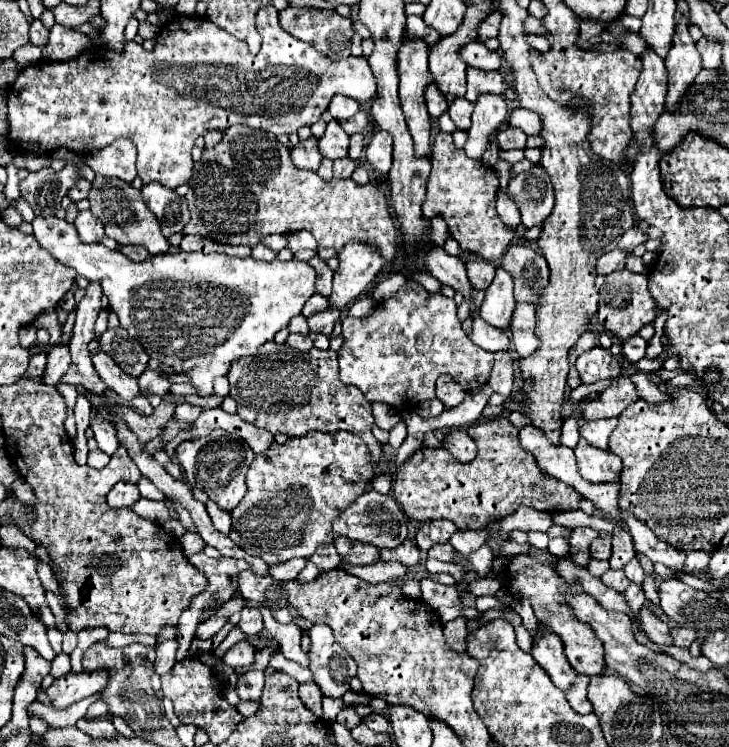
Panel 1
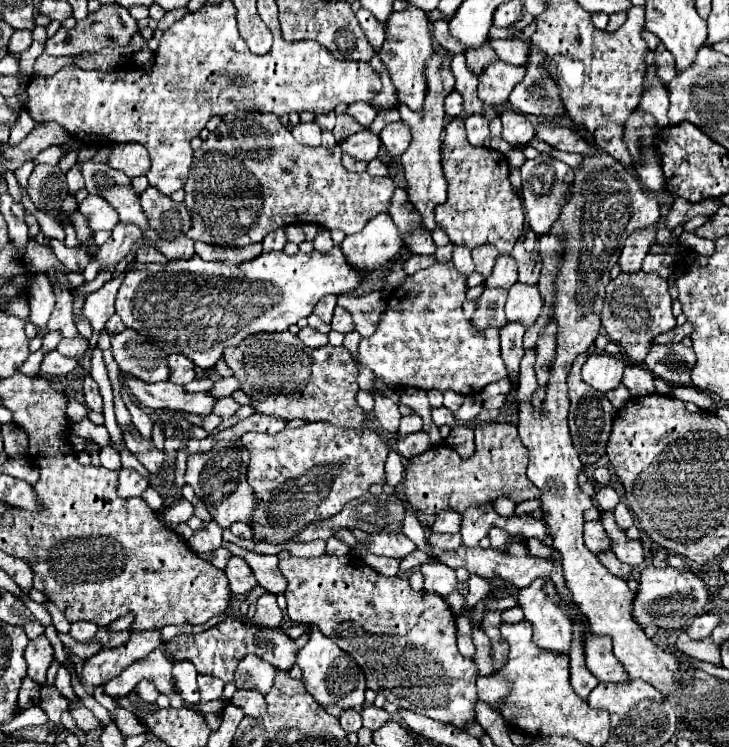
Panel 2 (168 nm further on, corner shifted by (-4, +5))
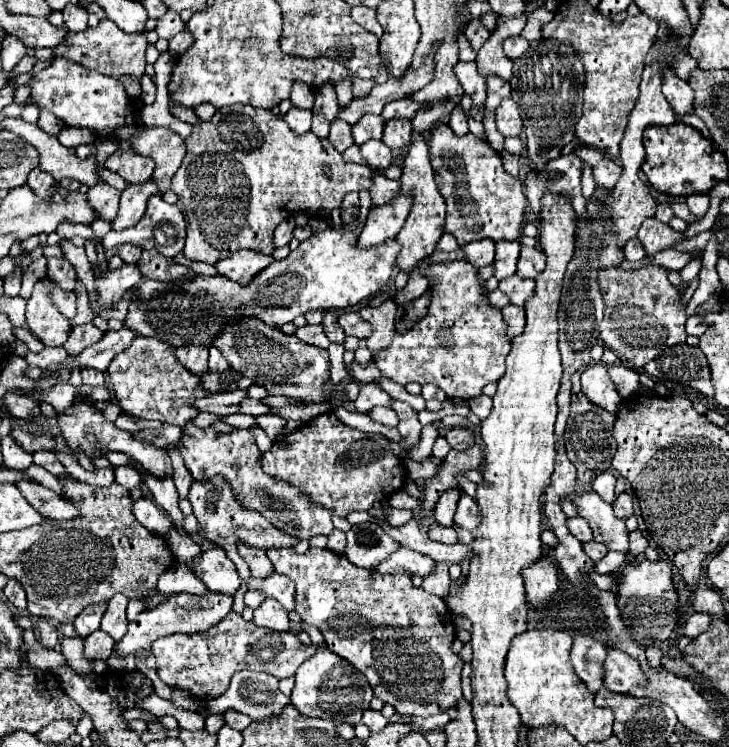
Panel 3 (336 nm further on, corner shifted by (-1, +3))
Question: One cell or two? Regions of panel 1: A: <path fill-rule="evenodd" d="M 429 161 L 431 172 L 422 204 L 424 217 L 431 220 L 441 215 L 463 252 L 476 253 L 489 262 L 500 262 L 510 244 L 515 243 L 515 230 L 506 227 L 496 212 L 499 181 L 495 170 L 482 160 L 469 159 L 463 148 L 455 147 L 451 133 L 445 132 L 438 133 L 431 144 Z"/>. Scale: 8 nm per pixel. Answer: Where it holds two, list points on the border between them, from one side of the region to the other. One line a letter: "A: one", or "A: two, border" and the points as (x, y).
A: one

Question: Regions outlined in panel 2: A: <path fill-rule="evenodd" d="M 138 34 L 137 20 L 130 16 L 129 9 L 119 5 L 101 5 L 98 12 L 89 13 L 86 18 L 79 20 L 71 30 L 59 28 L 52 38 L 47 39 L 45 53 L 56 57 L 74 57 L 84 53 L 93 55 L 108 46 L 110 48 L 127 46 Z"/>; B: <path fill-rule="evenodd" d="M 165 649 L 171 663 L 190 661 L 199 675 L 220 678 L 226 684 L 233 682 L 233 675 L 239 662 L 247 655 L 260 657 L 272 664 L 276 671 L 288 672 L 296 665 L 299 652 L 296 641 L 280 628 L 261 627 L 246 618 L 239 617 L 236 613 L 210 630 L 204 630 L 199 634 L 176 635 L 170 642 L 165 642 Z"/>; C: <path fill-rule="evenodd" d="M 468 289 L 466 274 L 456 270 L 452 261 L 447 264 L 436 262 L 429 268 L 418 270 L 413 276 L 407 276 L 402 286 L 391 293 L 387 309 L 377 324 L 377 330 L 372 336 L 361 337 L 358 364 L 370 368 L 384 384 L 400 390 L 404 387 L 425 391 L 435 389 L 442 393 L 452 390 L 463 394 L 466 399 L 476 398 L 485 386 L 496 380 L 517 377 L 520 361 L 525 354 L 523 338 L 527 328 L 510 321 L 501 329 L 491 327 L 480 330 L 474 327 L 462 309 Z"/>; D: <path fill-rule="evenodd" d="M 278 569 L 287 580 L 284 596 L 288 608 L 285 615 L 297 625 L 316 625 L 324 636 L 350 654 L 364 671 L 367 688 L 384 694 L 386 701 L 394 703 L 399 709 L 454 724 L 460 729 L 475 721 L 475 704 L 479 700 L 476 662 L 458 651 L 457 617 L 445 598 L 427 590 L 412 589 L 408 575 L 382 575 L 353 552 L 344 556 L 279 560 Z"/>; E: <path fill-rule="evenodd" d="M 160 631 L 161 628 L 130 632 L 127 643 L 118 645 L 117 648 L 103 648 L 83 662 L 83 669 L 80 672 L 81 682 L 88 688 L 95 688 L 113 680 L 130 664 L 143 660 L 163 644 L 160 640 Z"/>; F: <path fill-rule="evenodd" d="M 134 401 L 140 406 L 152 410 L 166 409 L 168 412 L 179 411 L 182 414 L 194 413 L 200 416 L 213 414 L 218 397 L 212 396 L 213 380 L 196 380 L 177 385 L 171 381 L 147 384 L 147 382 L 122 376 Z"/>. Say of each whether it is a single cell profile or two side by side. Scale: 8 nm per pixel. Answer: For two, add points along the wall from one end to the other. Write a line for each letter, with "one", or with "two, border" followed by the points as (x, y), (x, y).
A: one
B: one
C: two, border (500, 329), (500, 355), (507, 369), (507, 377)
D: one
E: one
F: two, border (184, 385), (183, 387), (190, 392), (201, 390), (208, 392)

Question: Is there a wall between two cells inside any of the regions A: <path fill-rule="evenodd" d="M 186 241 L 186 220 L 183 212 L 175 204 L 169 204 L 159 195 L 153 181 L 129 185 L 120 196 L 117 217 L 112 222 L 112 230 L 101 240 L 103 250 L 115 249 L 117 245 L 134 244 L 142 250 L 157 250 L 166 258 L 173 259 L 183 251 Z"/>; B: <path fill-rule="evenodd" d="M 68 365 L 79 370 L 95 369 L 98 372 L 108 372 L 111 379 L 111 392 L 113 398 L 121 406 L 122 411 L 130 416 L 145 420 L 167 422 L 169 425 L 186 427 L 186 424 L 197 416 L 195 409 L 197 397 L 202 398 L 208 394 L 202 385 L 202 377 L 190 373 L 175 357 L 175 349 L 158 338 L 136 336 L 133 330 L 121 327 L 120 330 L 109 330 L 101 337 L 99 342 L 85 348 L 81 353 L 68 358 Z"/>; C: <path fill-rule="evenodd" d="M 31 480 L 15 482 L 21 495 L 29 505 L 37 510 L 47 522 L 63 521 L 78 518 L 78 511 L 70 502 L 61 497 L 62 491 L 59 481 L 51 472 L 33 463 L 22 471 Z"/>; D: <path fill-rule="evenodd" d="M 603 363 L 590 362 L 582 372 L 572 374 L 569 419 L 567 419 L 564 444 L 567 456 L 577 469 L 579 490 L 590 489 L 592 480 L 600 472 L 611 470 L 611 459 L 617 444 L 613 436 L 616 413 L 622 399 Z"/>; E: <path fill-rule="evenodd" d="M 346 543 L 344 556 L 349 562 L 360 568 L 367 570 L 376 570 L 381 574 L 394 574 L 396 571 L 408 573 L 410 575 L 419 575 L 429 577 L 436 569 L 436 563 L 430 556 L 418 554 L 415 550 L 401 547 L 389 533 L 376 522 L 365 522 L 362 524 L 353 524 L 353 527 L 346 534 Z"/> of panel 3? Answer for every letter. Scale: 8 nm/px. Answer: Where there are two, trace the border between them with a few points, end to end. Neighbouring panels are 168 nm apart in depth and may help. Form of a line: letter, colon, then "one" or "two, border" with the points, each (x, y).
A: two, border (158, 194), (154, 193), (147, 200), (144, 213), (137, 223), (121, 233), (112, 230)
B: two, border (136, 336), (108, 363), (106, 370)
C: two, border (33, 481), (46, 486), (59, 494)
D: two, border (580, 373), (579, 387), (582, 393), (594, 404), (615, 413)
E: two, border (401, 548), (382, 560), (376, 566), (376, 569)

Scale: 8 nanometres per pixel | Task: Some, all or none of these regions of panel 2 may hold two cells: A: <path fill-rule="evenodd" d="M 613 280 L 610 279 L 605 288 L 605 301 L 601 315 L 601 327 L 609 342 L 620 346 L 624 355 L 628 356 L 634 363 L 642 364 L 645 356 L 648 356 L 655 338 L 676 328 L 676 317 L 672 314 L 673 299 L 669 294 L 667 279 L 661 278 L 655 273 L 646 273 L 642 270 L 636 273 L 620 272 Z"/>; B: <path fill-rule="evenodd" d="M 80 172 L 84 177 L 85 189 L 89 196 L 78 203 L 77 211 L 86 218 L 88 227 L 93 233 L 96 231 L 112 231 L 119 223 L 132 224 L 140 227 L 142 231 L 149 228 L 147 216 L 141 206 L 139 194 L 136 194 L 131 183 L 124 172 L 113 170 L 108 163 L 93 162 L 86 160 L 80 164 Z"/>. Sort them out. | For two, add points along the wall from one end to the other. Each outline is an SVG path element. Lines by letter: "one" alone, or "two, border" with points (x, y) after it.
A: one
B: two, border (89, 194), (101, 195), (116, 212), (119, 222)

